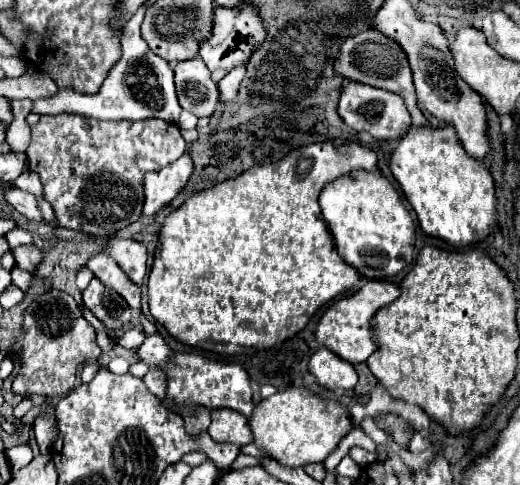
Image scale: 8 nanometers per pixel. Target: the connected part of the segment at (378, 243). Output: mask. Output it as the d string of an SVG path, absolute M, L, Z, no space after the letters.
M352 171L340 179L336 179L332 185L326 185L320 193L320 209L324 215L324 221L334 237L336 251L340 257L352 265L362 277L366 279L386 279L408 267L414 259L414 221L406 207L402 205L402 199L398 191L392 187L392 183L380 173L380 171Z

